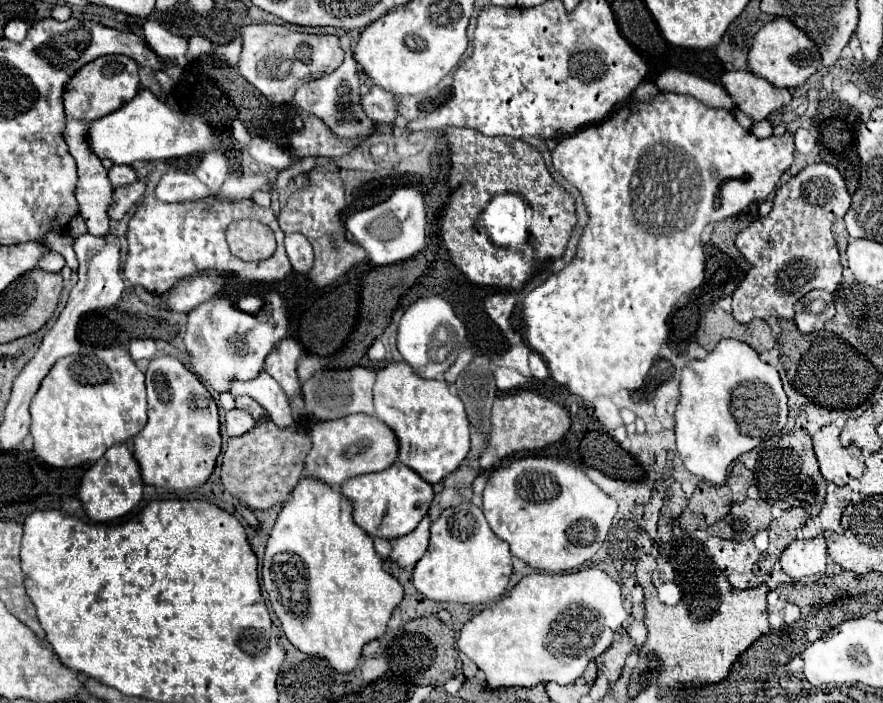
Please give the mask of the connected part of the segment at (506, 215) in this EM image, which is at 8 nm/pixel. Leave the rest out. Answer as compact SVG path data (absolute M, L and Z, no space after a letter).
M512 193L494 196L484 208L484 226L496 246L522 248L528 244L528 228L524 226L525 205Z

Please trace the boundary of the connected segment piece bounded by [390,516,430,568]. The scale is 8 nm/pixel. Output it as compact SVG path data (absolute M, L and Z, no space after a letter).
M424 516L414 532L390 540L392 546L390 560L394 560L400 568L414 568L428 548L428 538L430 538L430 520L428 516Z

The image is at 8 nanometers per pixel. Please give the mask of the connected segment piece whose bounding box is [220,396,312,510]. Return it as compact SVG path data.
M238 396L236 408L252 412L252 416L256 416L258 422L256 428L252 428L252 432L228 440L220 468L220 480L232 496L248 504L248 508L252 510L268 510L276 504L284 504L304 472L304 460L312 448L310 436L294 426L276 426L274 420L268 416L266 408L262 408L250 396Z

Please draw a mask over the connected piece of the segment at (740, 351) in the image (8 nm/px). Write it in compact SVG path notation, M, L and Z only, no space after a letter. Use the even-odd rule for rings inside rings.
M720 340L706 358L690 360L682 370L680 400L676 408L676 448L692 474L710 484L724 484L732 460L756 448L768 436L778 434L786 424L786 416L786 394L776 368L764 364L748 344L740 340Z

